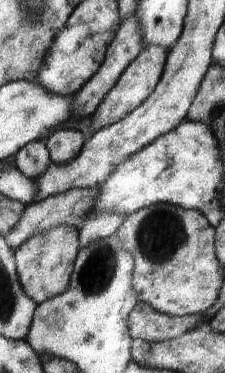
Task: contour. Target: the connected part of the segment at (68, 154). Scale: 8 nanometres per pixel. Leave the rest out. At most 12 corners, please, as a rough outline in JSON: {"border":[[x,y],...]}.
{"border":[[58,129],[48,137],[51,163],[69,165],[85,145],[76,129]]}

